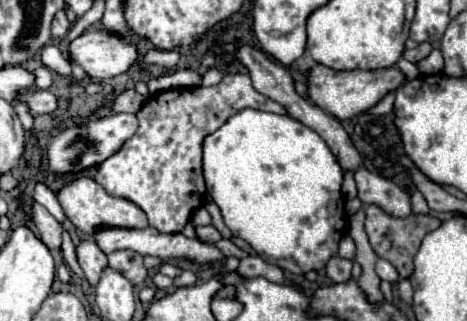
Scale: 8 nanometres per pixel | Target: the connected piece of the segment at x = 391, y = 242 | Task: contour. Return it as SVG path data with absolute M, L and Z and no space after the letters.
M368 206L366 208L366 234L368 240L378 254L378 258L388 260L400 274L400 278L408 278L414 270L414 254L420 248L420 242L424 234L436 230L440 226L440 220L430 218L430 216L406 216L406 218L392 218L380 210L380 206Z

